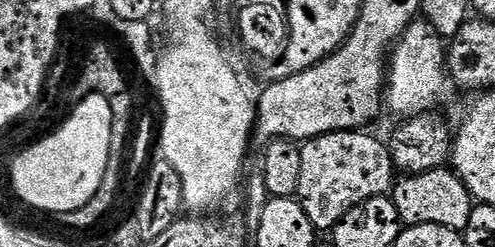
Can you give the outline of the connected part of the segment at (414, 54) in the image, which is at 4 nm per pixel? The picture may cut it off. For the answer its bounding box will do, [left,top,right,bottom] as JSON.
[386,20,446,119]

